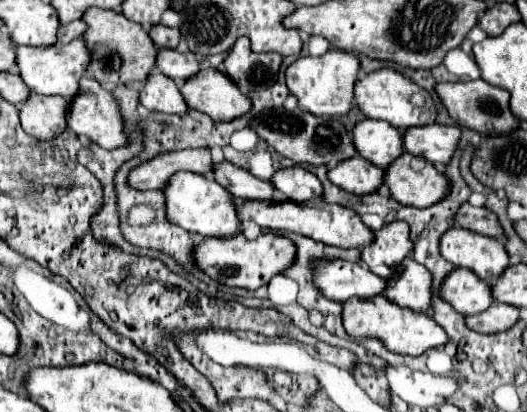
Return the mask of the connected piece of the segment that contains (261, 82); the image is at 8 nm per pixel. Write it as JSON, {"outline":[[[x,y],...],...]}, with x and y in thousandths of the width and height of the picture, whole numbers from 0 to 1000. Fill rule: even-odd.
{"outline":[[[450,92],[435,136],[423,146],[423,160],[431,184],[457,218],[495,218],[522,204],[533,146],[537,141],[522,126],[484,131],[472,117],[469,92]]]}

